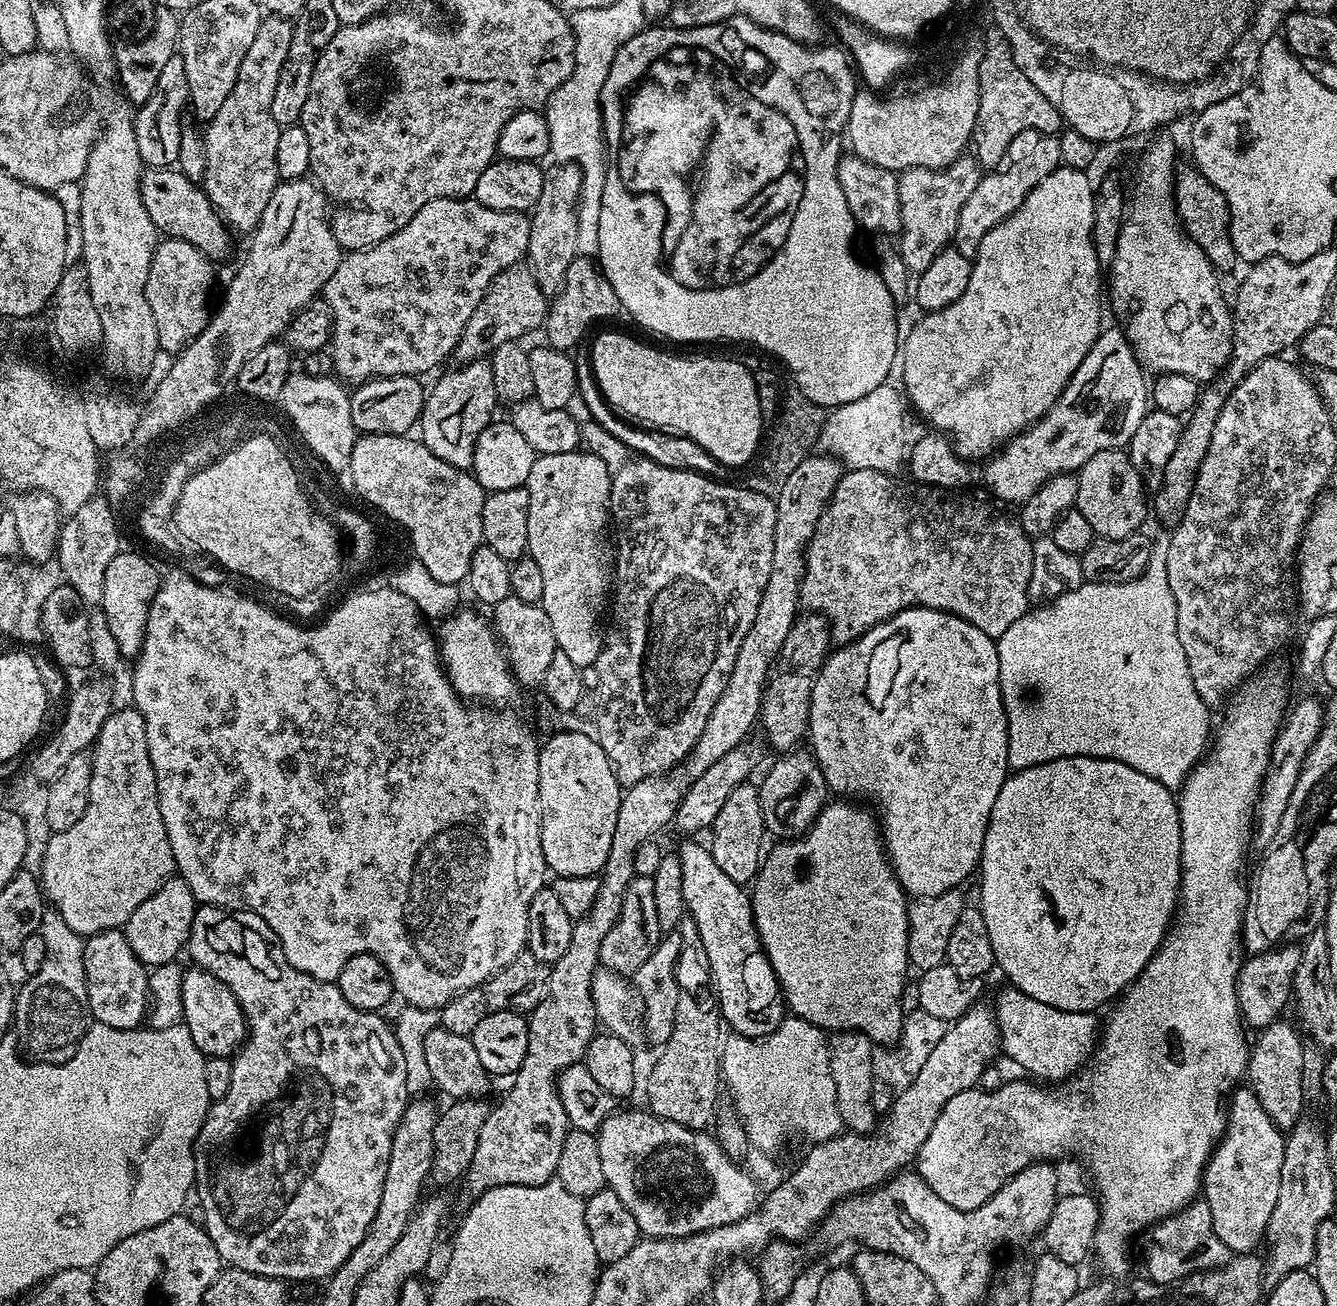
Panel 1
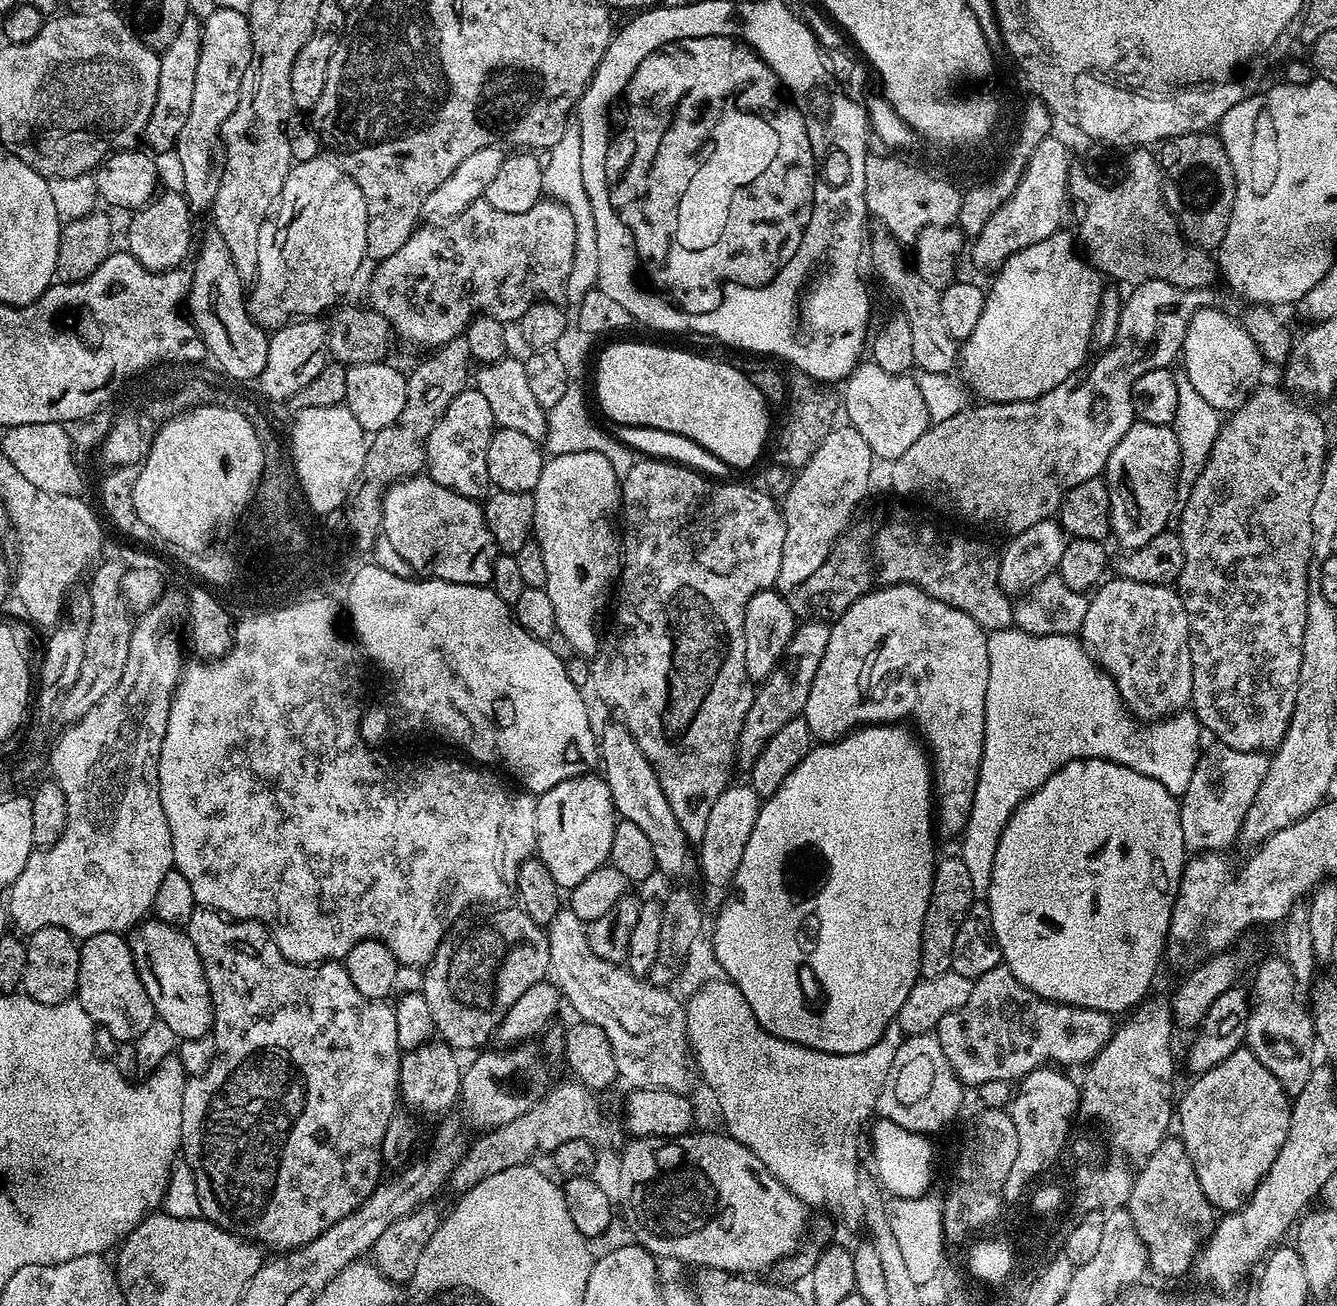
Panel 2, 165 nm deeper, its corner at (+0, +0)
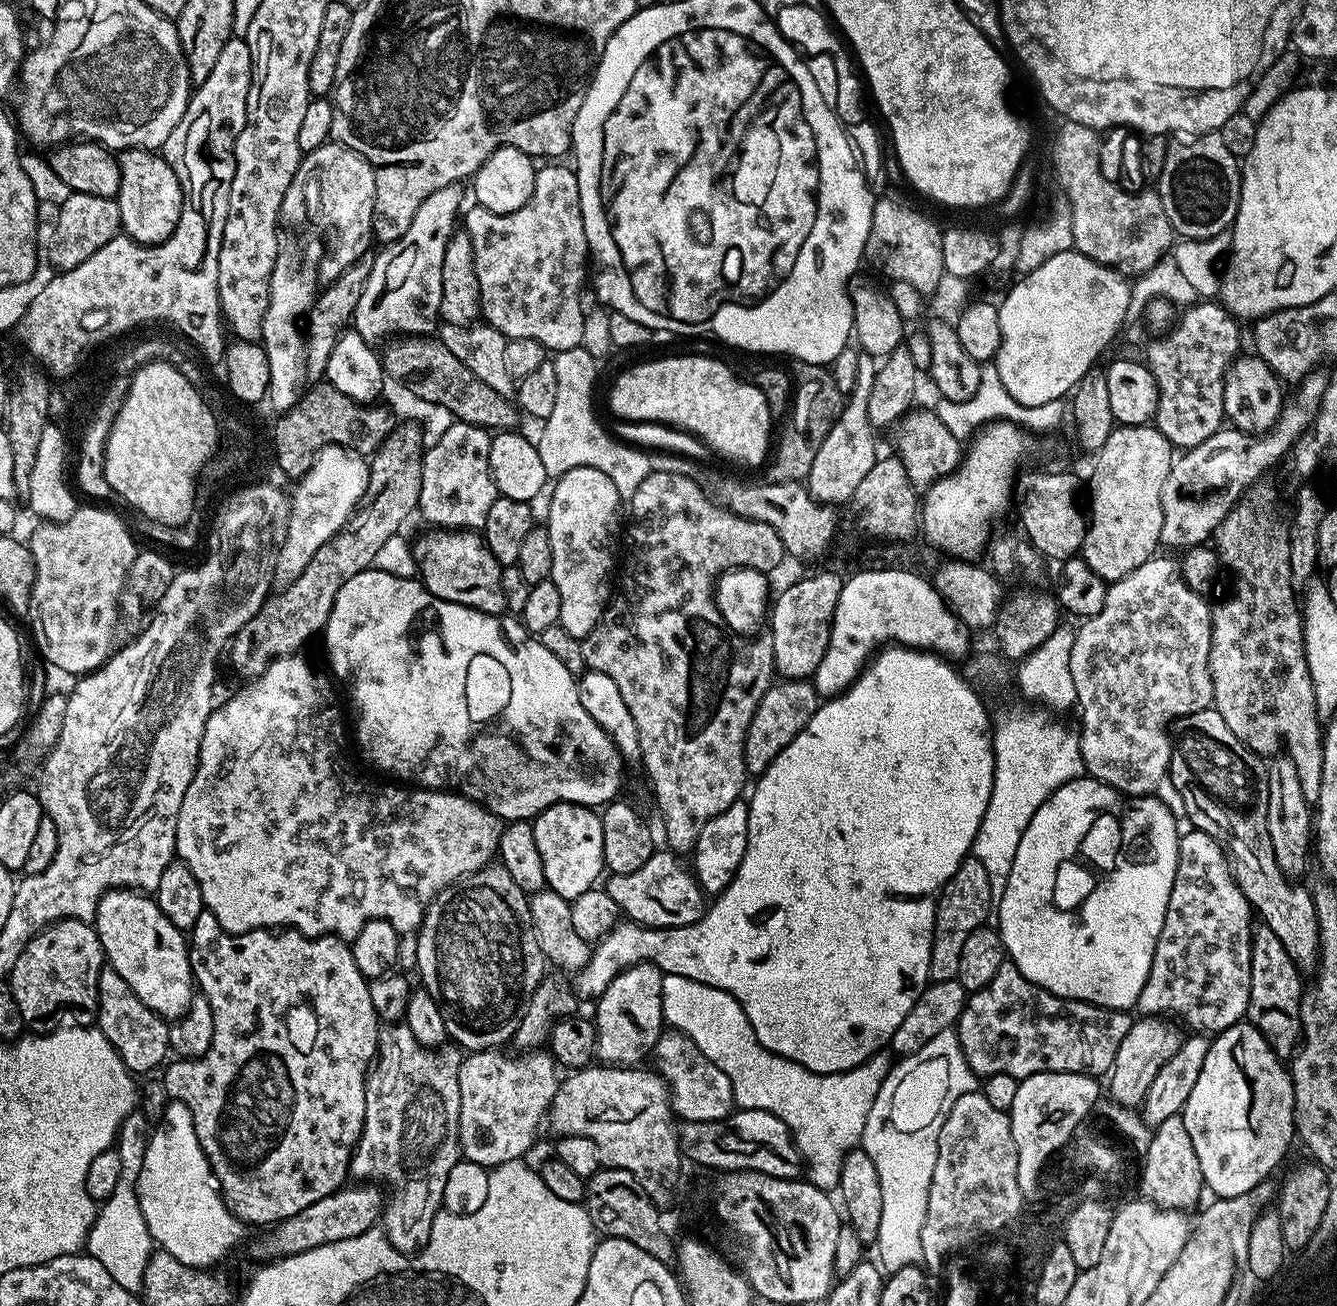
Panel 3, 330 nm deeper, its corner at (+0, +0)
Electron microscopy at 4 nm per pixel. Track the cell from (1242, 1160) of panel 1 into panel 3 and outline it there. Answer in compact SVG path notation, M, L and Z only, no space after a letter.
M1241 1022L1230 1026L1225 1032L1219 1033L1209 1043L1206 1062L1202 1062L1202 1074L1198 1074L1198 1082L1194 1082L1194 1090L1190 1090L1190 1098L1184 1104L1182 1113L1186 1122L1186 1130L1190 1133L1190 1142L1194 1142L1194 1154L1198 1154L1198 1166L1202 1170L1207 1191L1216 1198L1234 1198L1254 1190L1254 1186L1265 1183L1268 1175L1279 1166L1288 1152L1292 1140L1294 1144L1294 1113L1296 1103L1294 1102L1294 1086L1292 1085L1291 1071L1286 1067L1285 1061L1276 1055L1276 1051L1268 1045L1268 1038L1263 1036L1251 1022Z

